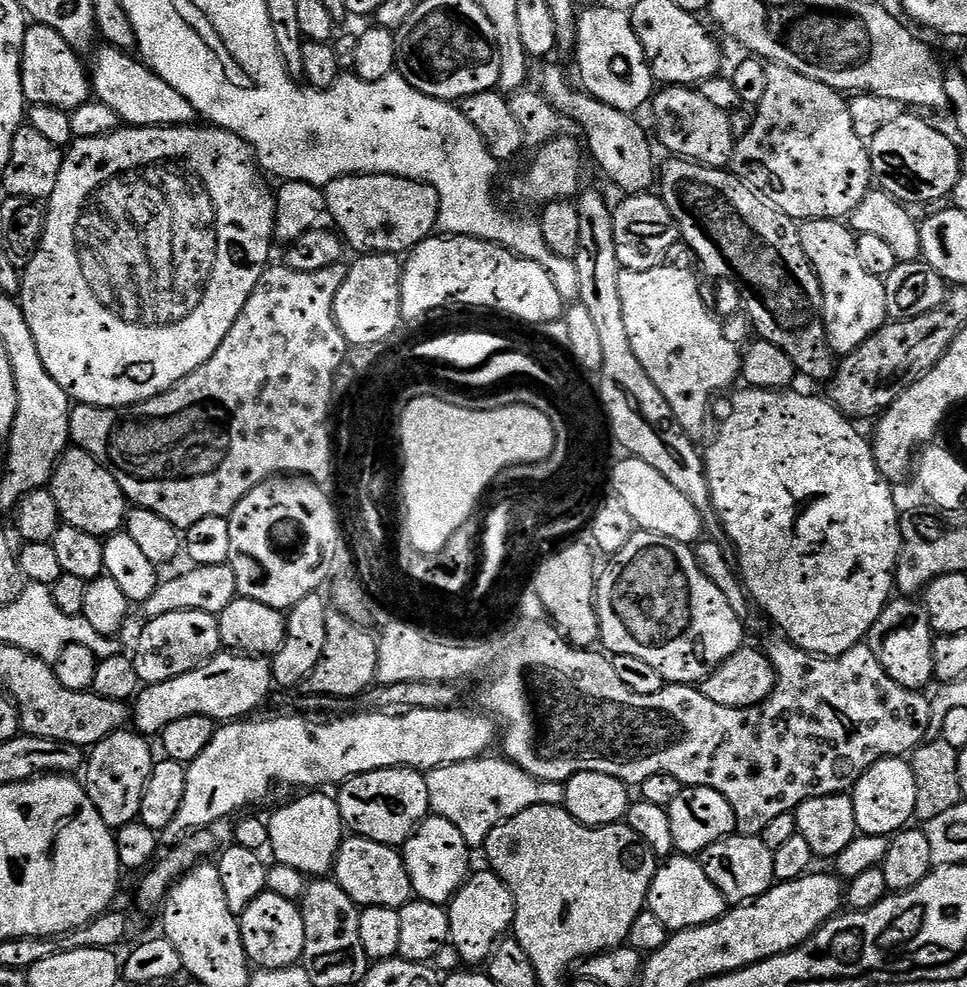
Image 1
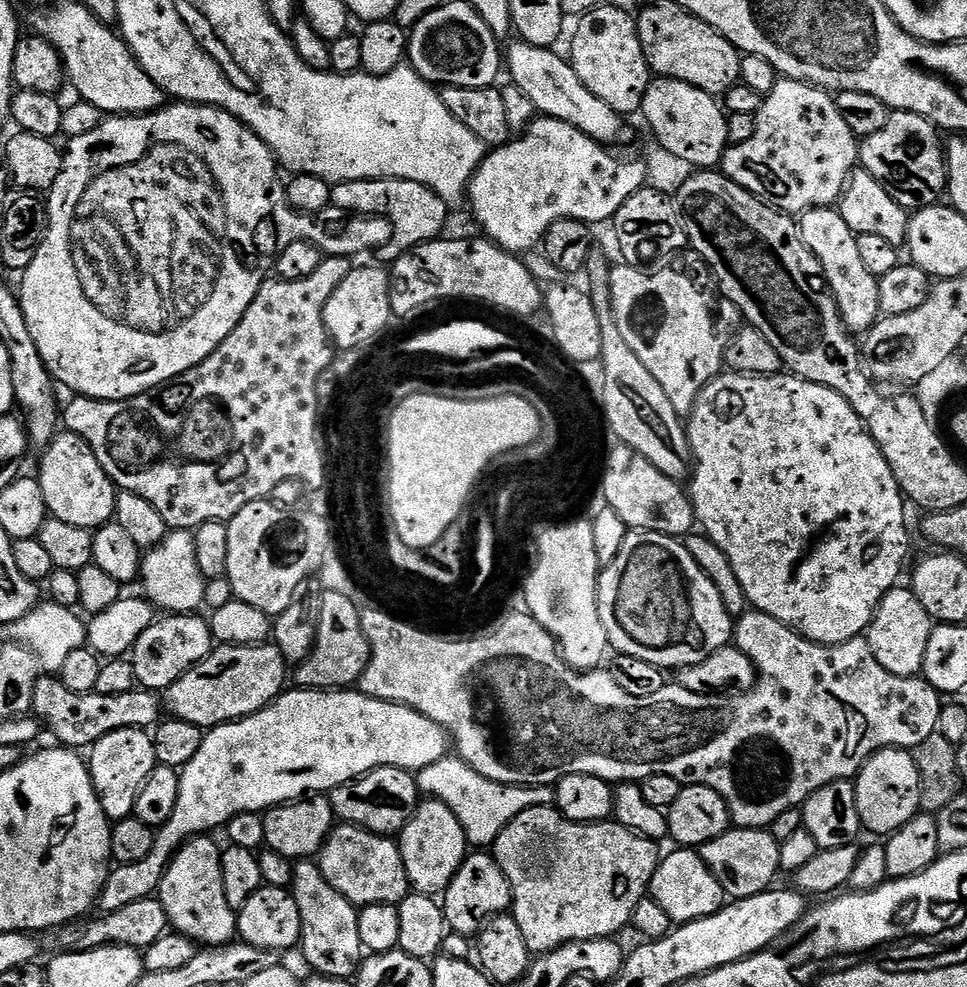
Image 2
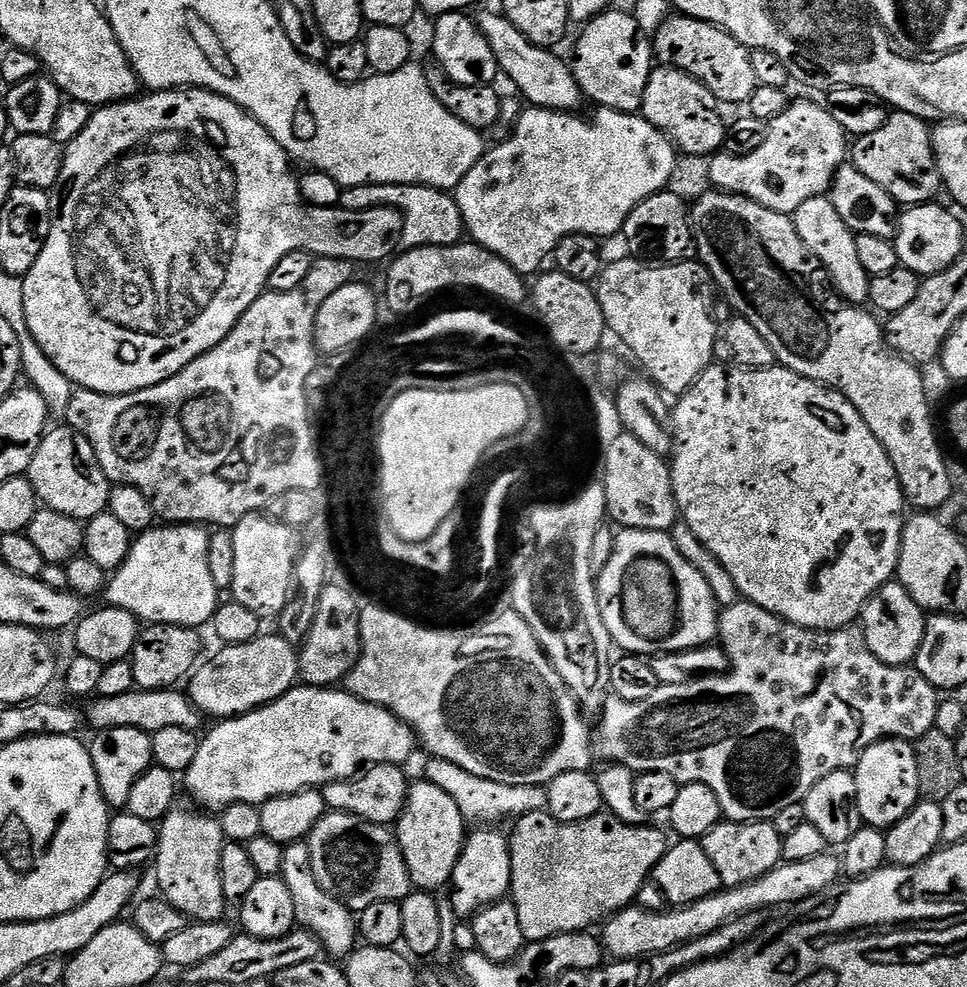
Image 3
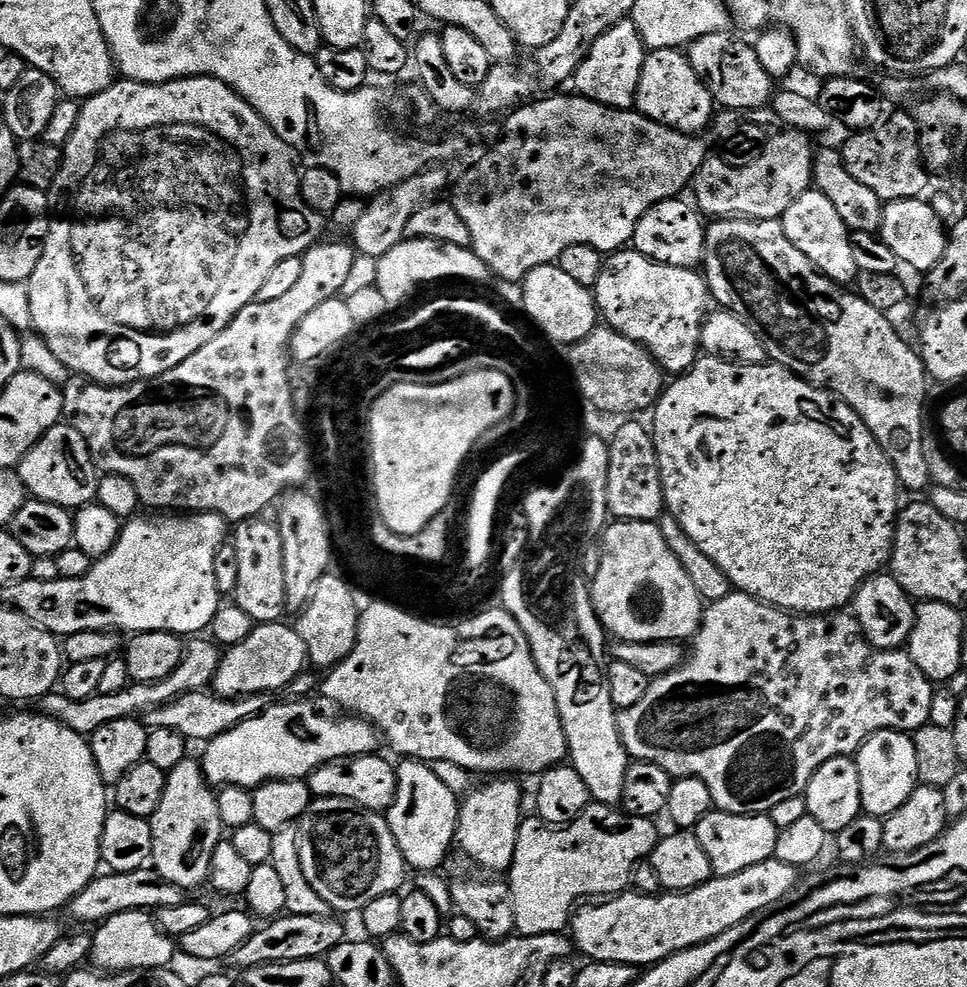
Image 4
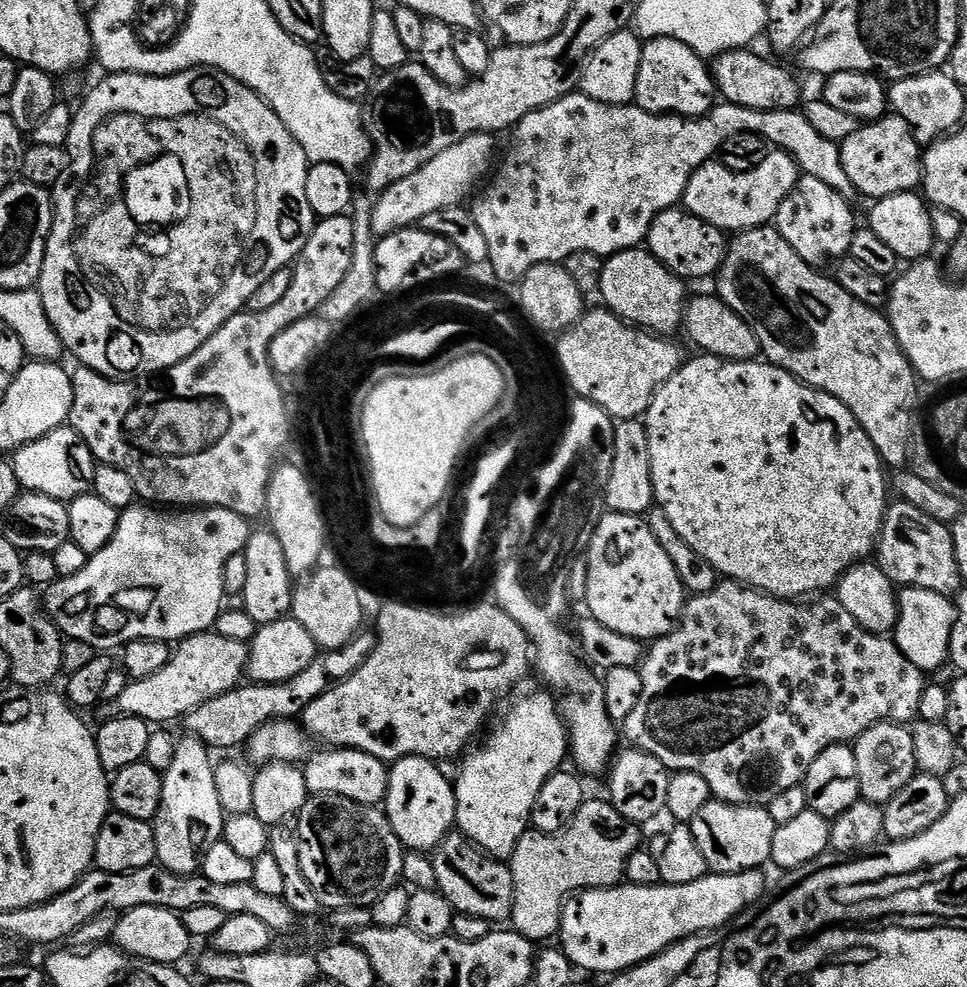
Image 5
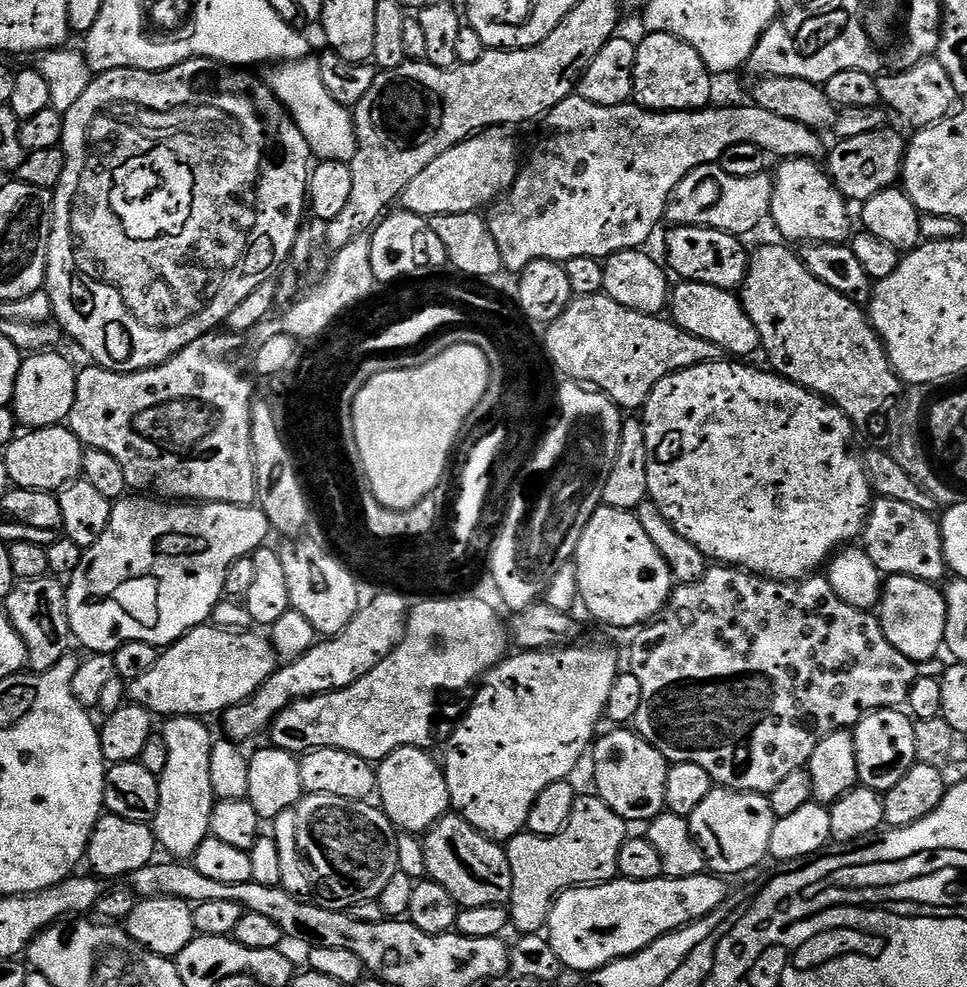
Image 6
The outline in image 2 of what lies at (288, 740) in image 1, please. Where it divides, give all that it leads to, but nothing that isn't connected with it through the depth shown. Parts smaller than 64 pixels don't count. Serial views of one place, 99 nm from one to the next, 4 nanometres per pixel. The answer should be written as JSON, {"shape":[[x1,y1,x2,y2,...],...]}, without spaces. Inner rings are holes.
{"shape":[[359,690,295,691,285,691,253,716,243,716,231,724,219,724,205,735,198,754,194,754,192,761,180,772,178,803,174,805,174,814,170,814,170,822,155,829,154,846,150,846,150,854,146,854,142,862,116,864,111,869,98,901,101,913,122,910,122,906,130,906,130,902,156,896,176,851,197,836,215,833,215,828,223,829,238,814,263,813,277,804,290,804,309,794,328,794,376,768,407,768,416,774,449,755,448,733,405,704,370,698]]}

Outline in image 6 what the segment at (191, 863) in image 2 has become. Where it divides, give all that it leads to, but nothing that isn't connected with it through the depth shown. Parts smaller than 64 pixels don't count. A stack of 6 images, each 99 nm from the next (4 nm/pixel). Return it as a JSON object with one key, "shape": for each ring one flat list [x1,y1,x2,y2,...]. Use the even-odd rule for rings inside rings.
{"shape":[[174,716,163,721,162,735,166,742,166,770,159,776,160,797,158,798,158,814,150,825,156,834,157,845,168,851,172,858,195,857,198,846,210,835,210,814,212,807,218,802,210,786,210,750,214,743,214,735,207,728,203,719,195,716]]}

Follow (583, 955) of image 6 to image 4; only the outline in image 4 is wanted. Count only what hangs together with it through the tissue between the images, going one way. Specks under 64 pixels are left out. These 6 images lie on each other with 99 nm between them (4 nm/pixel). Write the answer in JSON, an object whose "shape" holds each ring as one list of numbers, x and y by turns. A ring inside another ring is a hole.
{"shape":[[773,858,758,866,750,866,750,870,742,870,742,874,716,876,689,892,668,892,659,896,643,896,641,892,628,890,623,894,605,899,603,902,592,902,584,906,589,906,589,908,581,907,570,921,570,936,578,952,588,956,584,958,592,962,633,966,659,964,661,960,667,960,675,952,685,952,687,948,705,944,707,940,712,940,726,930,738,926,746,918,759,916,775,909,777,905,787,901,793,895,791,892,796,888,796,876,798,876,797,868]]}

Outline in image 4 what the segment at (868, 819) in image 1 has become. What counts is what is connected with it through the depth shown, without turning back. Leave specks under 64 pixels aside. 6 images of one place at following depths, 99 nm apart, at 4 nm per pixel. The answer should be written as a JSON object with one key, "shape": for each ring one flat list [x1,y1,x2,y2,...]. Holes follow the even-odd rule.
{"shape":[[882,730,860,747,854,757,858,766,858,782,862,786,862,812,865,816,885,817,894,814,910,794,918,787,918,754,914,754,914,742,911,735,906,732,895,732,894,730]]}

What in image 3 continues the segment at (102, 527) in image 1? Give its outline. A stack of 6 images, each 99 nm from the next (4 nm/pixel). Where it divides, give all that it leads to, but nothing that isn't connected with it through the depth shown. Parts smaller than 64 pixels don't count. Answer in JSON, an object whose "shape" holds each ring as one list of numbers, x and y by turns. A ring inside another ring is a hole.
{"shape":[[67,426,54,428,45,431,44,437,40,439,34,462,30,462,26,473,27,478,34,486,37,501,43,507,53,508,58,510,58,514,87,522,107,509,110,481,106,478,90,442,82,433]]}

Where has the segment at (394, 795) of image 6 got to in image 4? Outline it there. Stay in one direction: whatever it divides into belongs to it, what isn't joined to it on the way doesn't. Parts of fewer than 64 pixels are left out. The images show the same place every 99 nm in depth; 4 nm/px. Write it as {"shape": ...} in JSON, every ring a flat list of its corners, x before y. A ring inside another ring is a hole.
{"shape":[[405,759,397,767,396,777,396,797,388,807,386,819,398,842,398,850,402,850,404,863,409,869,416,868,417,873,435,873,440,868,439,864,447,858,448,851,454,848,461,801,427,763]]}

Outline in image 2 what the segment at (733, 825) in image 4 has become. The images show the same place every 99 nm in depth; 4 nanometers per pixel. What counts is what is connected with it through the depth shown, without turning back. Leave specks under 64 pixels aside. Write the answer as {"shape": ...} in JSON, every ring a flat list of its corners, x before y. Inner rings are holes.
{"shape":[[729,827,718,838,701,844,699,849,702,862,718,878,725,897,732,900,741,900,757,896,769,891,776,880,776,875,781,875,780,866,780,841,775,840,771,831,762,828]]}

